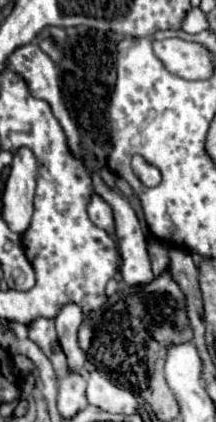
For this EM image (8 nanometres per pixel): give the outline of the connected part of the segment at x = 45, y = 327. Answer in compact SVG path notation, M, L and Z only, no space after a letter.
M36 319L36 321L32 321L30 327L28 327L28 335L48 355L48 359L52 361L58 375L68 373L66 355L62 353L62 347L58 345L58 337L56 337L56 329L54 329L52 319Z

